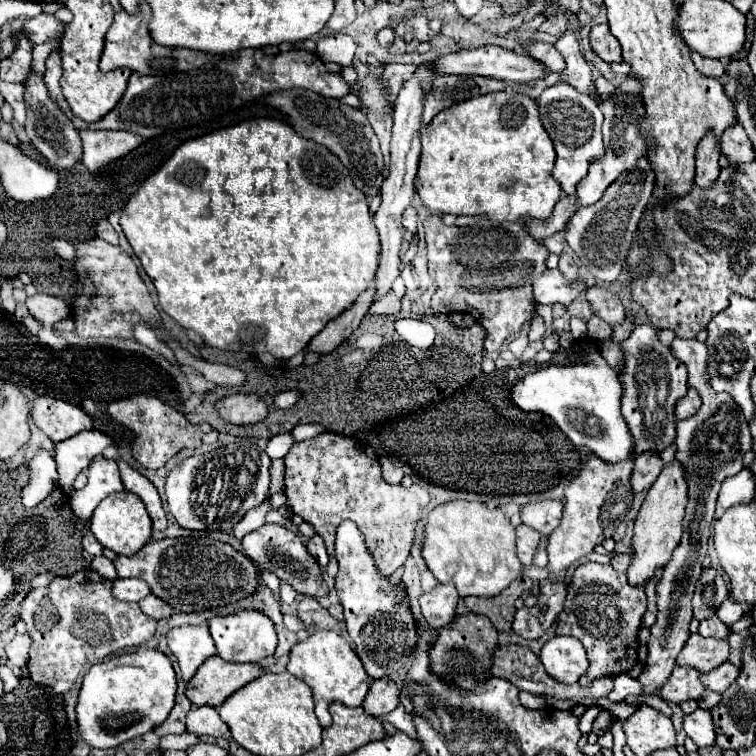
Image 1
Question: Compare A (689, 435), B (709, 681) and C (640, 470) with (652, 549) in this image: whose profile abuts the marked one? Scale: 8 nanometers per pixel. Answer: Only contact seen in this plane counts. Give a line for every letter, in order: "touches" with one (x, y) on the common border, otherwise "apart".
A: touches (684, 510)
B: apart
C: touches (656, 478)

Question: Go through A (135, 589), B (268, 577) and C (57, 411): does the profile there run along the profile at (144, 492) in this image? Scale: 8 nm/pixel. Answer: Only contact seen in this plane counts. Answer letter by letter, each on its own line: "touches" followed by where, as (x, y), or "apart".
A: apart
B: apart
C: apart

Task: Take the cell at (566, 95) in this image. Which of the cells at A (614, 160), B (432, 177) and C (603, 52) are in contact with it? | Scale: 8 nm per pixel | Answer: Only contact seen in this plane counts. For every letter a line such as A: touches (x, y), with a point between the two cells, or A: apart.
A: touches (604, 147)
B: touches (553, 146)
C: apart

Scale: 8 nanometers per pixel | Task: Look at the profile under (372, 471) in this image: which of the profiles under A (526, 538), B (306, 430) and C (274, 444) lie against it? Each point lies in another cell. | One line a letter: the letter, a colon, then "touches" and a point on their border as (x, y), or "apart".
A: apart
B: touches (311, 437)
C: touches (289, 451)

